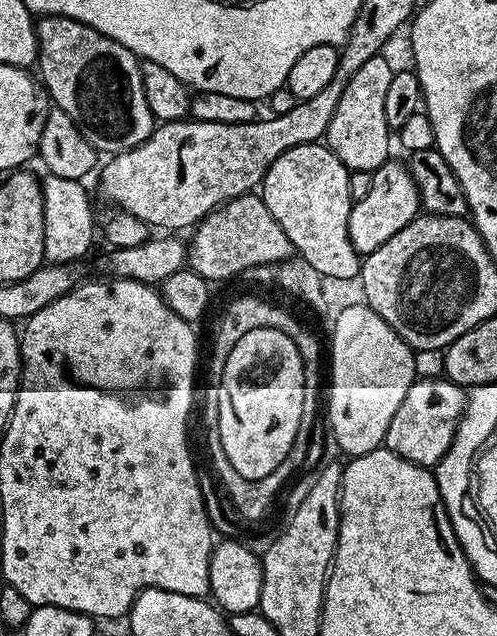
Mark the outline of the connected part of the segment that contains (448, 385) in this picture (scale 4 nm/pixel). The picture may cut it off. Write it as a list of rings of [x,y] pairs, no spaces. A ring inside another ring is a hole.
[[[445,376],[439,378],[420,377],[411,387],[409,392],[405,392],[405,400],[401,400],[401,408],[397,408],[393,420],[389,420],[387,435],[383,437],[383,446],[388,450],[397,452],[405,460],[409,460],[418,466],[428,468],[435,467],[449,452],[449,448],[454,442],[454,436],[459,428],[459,423],[465,417],[465,406],[463,410],[464,387],[459,386],[456,382],[450,382]]]

